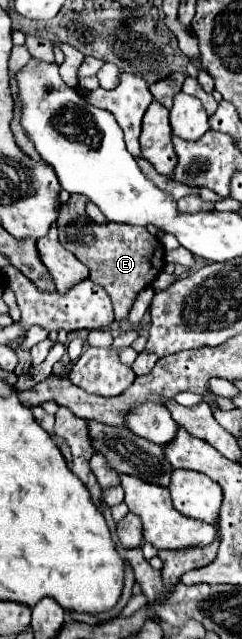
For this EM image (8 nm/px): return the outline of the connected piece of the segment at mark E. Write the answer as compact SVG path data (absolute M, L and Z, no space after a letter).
M73 194L69 202L61 204L57 218L59 242L89 268L89 278L107 290L113 300L115 318L125 320L135 296L143 288L149 288L157 274L163 270L165 248L157 240L157 236L149 234L143 226L139 228L123 222L105 222L103 226L99 226L97 222L91 222L85 212L87 202L89 200L85 196Z

